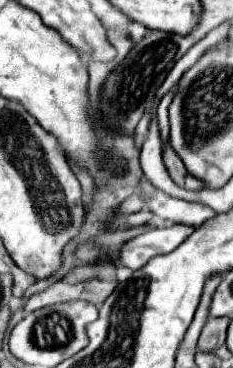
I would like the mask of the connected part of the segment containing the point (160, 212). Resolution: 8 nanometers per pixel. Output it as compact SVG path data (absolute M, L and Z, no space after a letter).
M143 178L141 188L143 188L143 196L147 198L147 208L163 220L201 226L205 220L215 216L215 212L209 206L191 204L191 202L185 202L185 200L171 198L167 194L163 194L161 190L153 188L153 184L147 178Z

